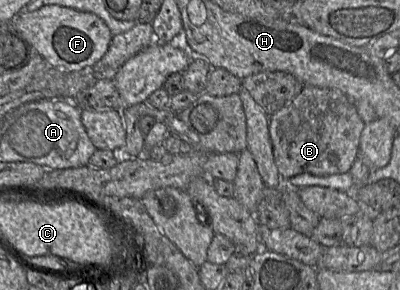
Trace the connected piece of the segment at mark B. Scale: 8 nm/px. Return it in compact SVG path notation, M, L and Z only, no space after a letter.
M304 86L290 103L269 117L269 134L281 178L302 173L325 176L349 172L358 156L364 125L355 103L343 92Z

